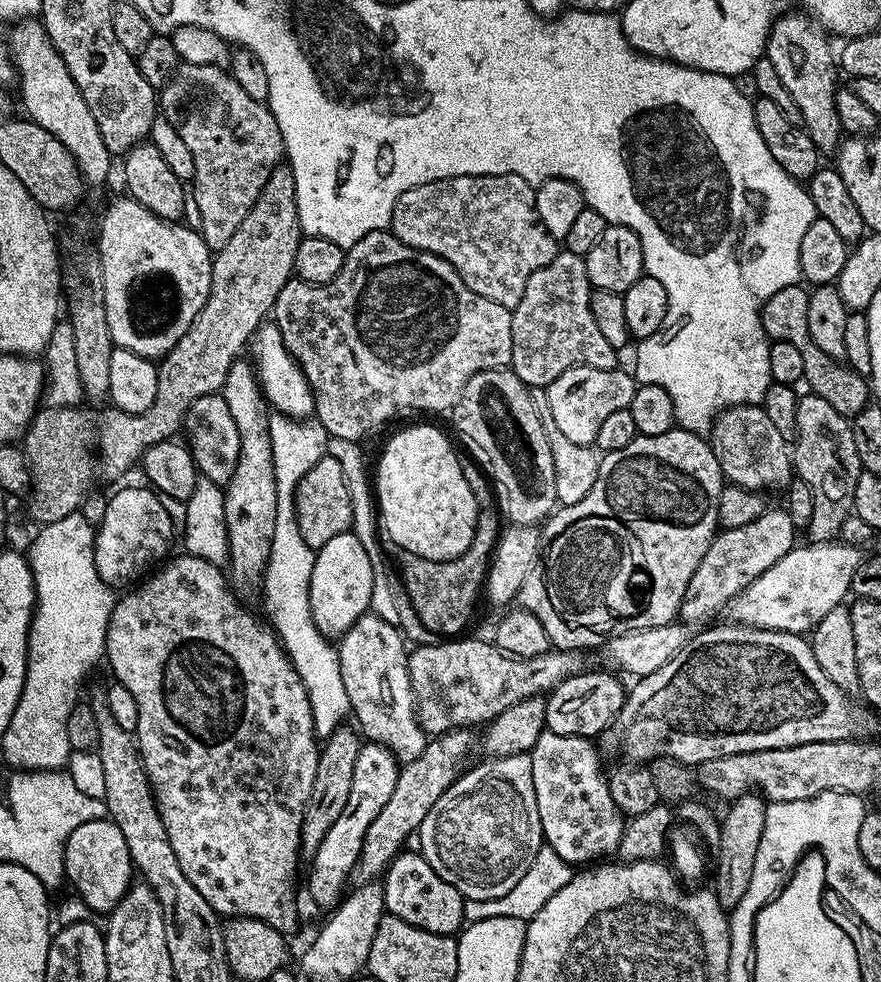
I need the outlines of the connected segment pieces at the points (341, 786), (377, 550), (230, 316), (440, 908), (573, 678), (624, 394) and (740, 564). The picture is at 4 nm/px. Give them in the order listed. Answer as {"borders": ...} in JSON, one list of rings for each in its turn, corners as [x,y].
{"borders":[[[[348,726],[336,729],[320,748],[320,761],[318,762],[318,774],[314,778],[314,790],[310,790],[310,798],[304,805],[304,817],[302,818],[302,834],[300,835],[300,847],[303,855],[312,858],[322,846],[322,838],[326,838],[326,830],[334,826],[338,814],[342,814],[346,806],[346,798],[350,798],[350,786],[354,783],[354,762],[358,762],[358,754],[362,747],[362,736],[359,731],[351,732]]],[[[334,436],[328,441],[327,455],[338,458],[339,464],[342,465],[342,474],[346,474],[346,486],[350,490],[350,502],[352,503],[351,531],[356,533],[358,542],[362,542],[366,554],[370,554],[370,570],[372,571],[371,615],[397,625],[399,620],[398,609],[394,603],[394,580],[392,584],[391,578],[388,577],[390,564],[386,559],[386,552],[382,544],[380,548],[381,537],[378,535],[378,508],[374,503],[374,488],[370,483],[370,468],[364,465],[364,452],[360,447],[361,445],[357,441]]],[[[278,166],[270,174],[270,178],[266,182],[266,186],[262,186],[262,194],[258,194],[258,202],[254,202],[254,206],[250,210],[250,214],[246,214],[246,218],[242,218],[242,226],[238,226],[238,230],[234,230],[234,238],[230,238],[230,242],[226,242],[226,246],[222,246],[220,252],[215,253],[212,257],[212,277],[210,278],[210,298],[206,302],[206,306],[202,306],[202,310],[198,314],[198,318],[194,318],[194,322],[190,326],[190,330],[186,330],[186,334],[182,334],[182,338],[178,338],[176,345],[164,355],[159,361],[156,373],[158,374],[158,394],[154,398],[154,402],[150,402],[150,410],[146,410],[140,416],[130,416],[126,412],[117,410],[115,407],[108,406],[103,409],[104,413],[97,418],[92,411],[84,406],[73,406],[71,408],[49,408],[47,406],[41,407],[33,416],[31,422],[28,424],[22,437],[22,451],[26,461],[27,471],[30,473],[30,491],[28,496],[28,516],[32,520],[37,520],[37,525],[43,526],[50,522],[58,522],[58,518],[66,518],[66,514],[77,511],[80,503],[93,491],[92,488],[92,440],[96,440],[96,444],[100,447],[100,472],[108,480],[116,480],[123,474],[127,468],[132,468],[141,463],[144,457],[144,452],[150,446],[161,444],[164,440],[172,440],[175,437],[175,432],[178,433],[183,429],[184,419],[188,416],[188,411],[192,409],[192,404],[198,398],[203,396],[210,396],[219,393],[223,389],[226,382],[226,374],[230,366],[241,355],[240,352],[245,351],[246,345],[255,336],[257,328],[269,319],[270,313],[276,307],[276,299],[282,290],[282,286],[286,286],[288,280],[293,279],[294,273],[292,267],[294,266],[294,254],[298,254],[298,246],[302,239],[300,230],[300,223],[298,222],[298,202],[296,201],[296,190],[294,188],[294,178],[292,177],[292,169],[288,166]]],[[[401,851],[386,869],[383,886],[387,911],[402,918],[402,922],[410,922],[410,926],[418,926],[427,932],[443,936],[459,933],[465,923],[464,895],[439,876],[419,851],[408,851]]],[[[577,671],[575,674],[561,680],[560,683],[552,689],[544,705],[544,722],[547,731],[553,732],[554,734],[596,738],[599,737],[609,725],[611,725],[608,724],[611,720],[613,723],[613,721],[619,717],[620,708],[624,704],[626,688],[625,685],[620,685],[619,678],[621,679],[621,677],[619,675],[616,675],[616,677],[610,676],[606,672],[579,672],[580,671]]],[[[571,368],[548,385],[546,391],[550,402],[550,414],[554,414],[558,430],[562,430],[562,434],[566,434],[570,442],[595,445],[598,426],[602,426],[602,418],[606,418],[606,414],[614,414],[614,410],[627,408],[628,403],[632,401],[638,384],[633,373],[623,372],[622,368]]],[[[769,507],[754,522],[746,522],[746,526],[723,529],[714,539],[710,550],[706,550],[706,558],[698,562],[698,570],[694,570],[694,578],[686,586],[686,592],[680,603],[679,619],[708,620],[716,611],[727,609],[728,603],[739,592],[746,590],[754,578],[766,574],[774,562],[781,560],[797,543],[798,529],[790,522],[790,514],[783,507]]]]}

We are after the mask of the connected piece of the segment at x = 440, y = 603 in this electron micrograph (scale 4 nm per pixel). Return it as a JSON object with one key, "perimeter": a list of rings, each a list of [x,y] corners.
{"perimeter":[[[496,493],[488,496],[488,504],[476,509],[476,529],[470,546],[458,558],[453,560],[427,560],[421,556],[410,554],[410,550],[402,550],[402,546],[389,543],[386,548],[391,563],[400,571],[399,583],[409,596],[422,626],[429,632],[441,634],[448,638],[456,638],[472,620],[476,612],[476,599],[481,599],[484,591],[484,577],[488,574],[488,564],[492,561],[492,552],[502,531],[502,517],[496,506]]]}

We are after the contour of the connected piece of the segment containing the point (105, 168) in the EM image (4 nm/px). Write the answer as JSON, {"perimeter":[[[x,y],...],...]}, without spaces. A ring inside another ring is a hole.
{"perimeter":[[[24,18],[10,31],[8,51],[18,77],[18,85],[24,91],[24,108],[27,115],[42,130],[50,130],[66,150],[76,159],[76,168],[83,181],[90,184],[104,184],[112,172],[113,153],[106,150],[106,142],[102,142],[102,134],[98,130],[98,122],[94,122],[94,114],[90,114],[90,106],[86,106],[86,98],[78,90],[70,70],[66,70],[66,62],[58,54],[58,50],[50,42],[43,23],[36,18]]]}

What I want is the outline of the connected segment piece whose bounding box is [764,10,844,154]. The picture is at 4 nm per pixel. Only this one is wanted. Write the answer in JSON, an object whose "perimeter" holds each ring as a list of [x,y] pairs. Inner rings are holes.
{"perimeter":[[[795,11],[783,13],[773,21],[764,56],[773,63],[778,78],[797,103],[802,113],[802,126],[810,134],[817,151],[830,154],[840,146],[844,136],[835,104],[838,89],[836,56],[820,26],[807,13]]]}

